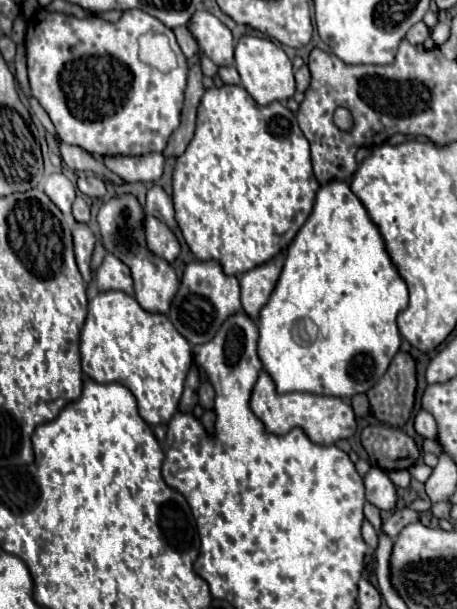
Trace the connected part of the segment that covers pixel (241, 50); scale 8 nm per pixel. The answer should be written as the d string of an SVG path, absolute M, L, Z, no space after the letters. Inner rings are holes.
M250 35L240 37L236 51L234 51L234 59L236 59L236 69L240 73L240 79L242 79L242 87L262 107L268 103L274 103L274 101L286 101L286 99L294 97L296 81L294 81L292 61L282 51L282 47L274 45L270 39L260 39L260 37L250 37Z

